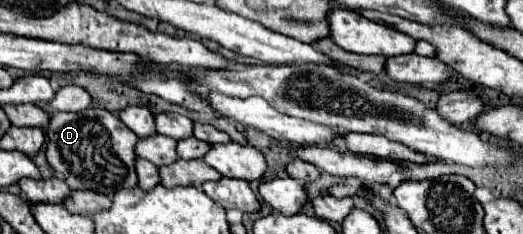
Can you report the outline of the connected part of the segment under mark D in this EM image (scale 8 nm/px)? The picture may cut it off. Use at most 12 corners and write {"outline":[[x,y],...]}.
{"outline":[[107,109],[51,113],[47,161],[71,189],[137,185],[139,137]]}

